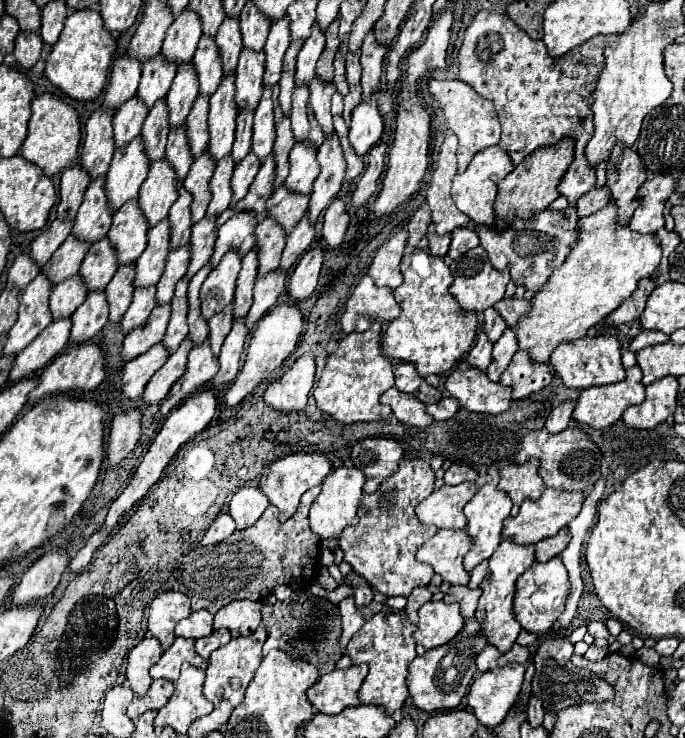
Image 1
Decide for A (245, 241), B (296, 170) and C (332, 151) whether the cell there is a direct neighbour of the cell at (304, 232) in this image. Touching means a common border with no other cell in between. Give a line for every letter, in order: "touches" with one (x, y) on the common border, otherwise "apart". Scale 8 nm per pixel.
A: apart
B: apart
C: touches (308, 217)

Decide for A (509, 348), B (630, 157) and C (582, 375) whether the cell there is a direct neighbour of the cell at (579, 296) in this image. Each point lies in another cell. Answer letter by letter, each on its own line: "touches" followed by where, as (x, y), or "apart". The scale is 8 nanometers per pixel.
A: touches (515, 337)
B: touches (616, 214)
C: touches (562, 342)

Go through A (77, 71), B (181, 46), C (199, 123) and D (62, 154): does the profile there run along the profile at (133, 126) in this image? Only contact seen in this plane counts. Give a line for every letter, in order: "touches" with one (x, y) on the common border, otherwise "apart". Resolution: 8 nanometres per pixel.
A: apart
B: apart
C: apart
D: apart

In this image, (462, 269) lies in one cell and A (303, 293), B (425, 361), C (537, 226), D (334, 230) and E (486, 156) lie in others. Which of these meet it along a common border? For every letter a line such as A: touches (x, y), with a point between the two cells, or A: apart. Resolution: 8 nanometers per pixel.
A: apart
B: touches (457, 300)
C: touches (494, 266)
D: apart
E: apart

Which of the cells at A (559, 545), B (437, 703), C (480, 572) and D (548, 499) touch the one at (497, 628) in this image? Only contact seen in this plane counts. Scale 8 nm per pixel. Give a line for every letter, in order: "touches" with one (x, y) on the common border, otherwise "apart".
A: touches (534, 552)
B: touches (479, 629)
C: touches (486, 575)
D: touches (518, 543)

